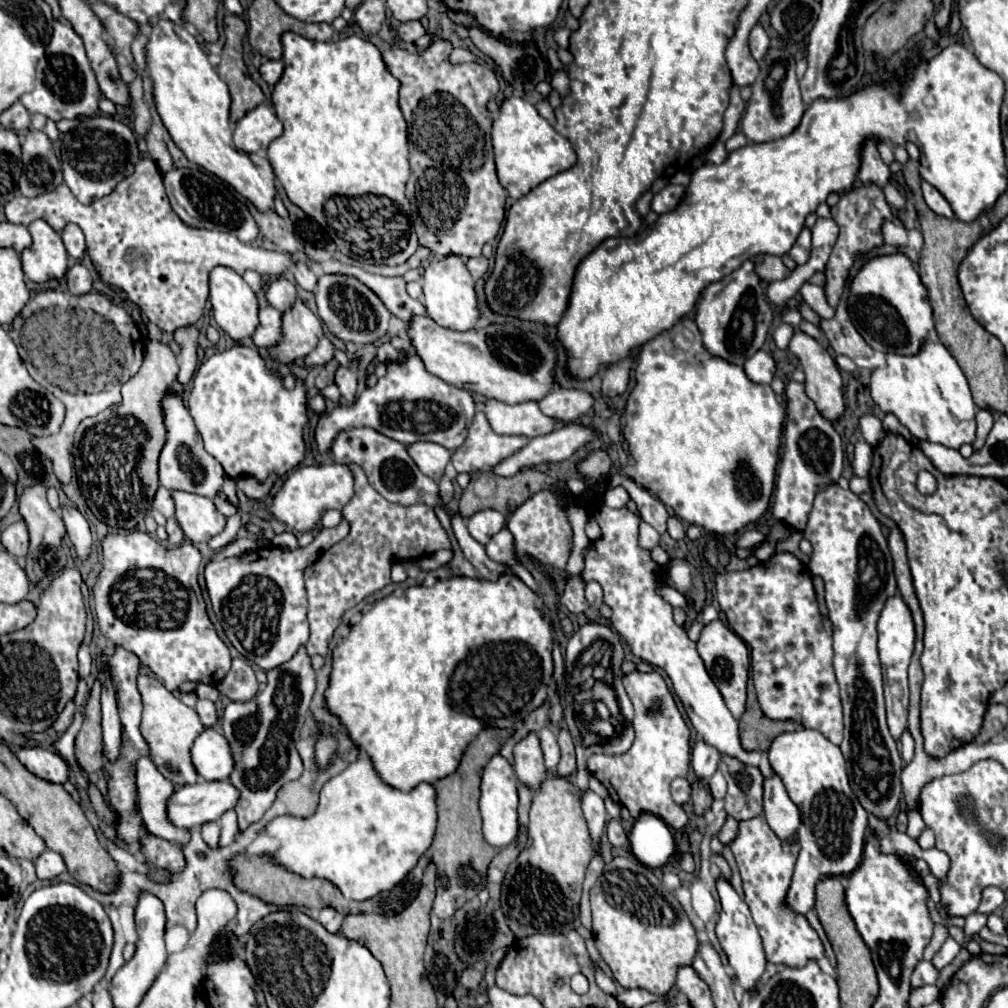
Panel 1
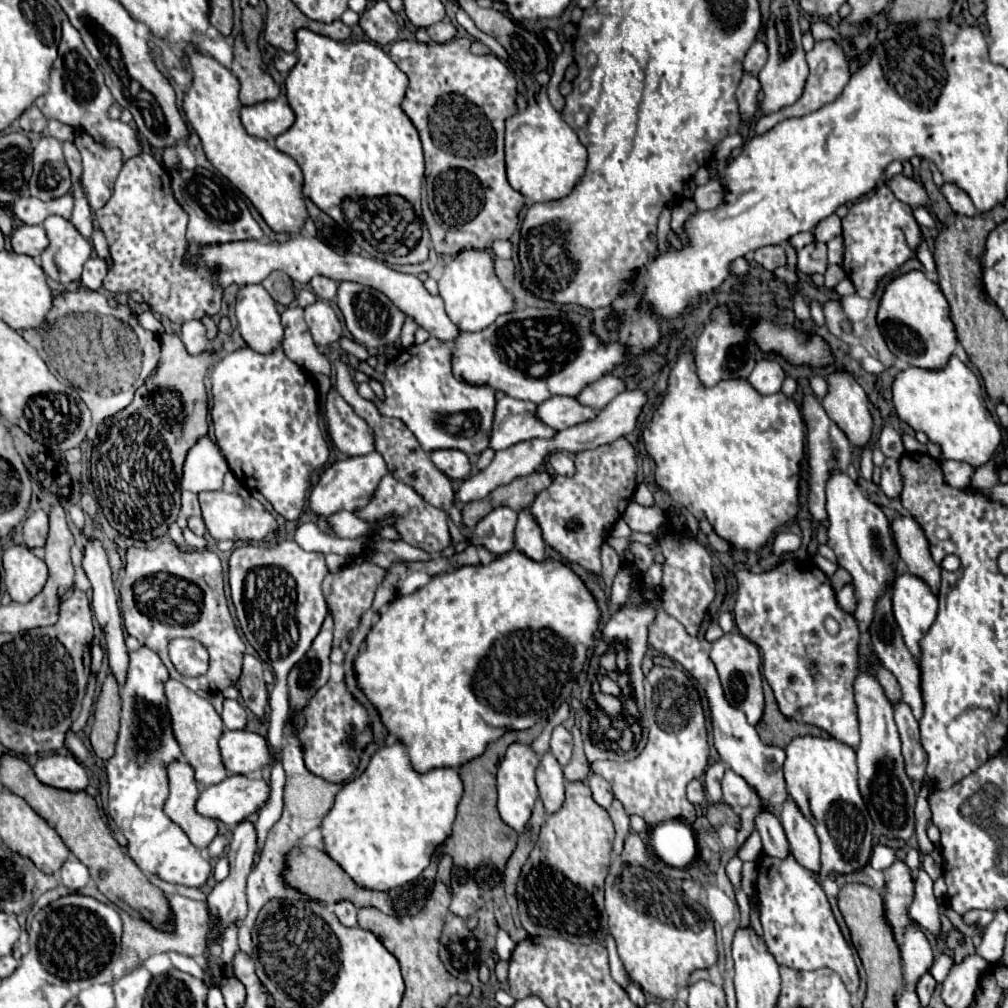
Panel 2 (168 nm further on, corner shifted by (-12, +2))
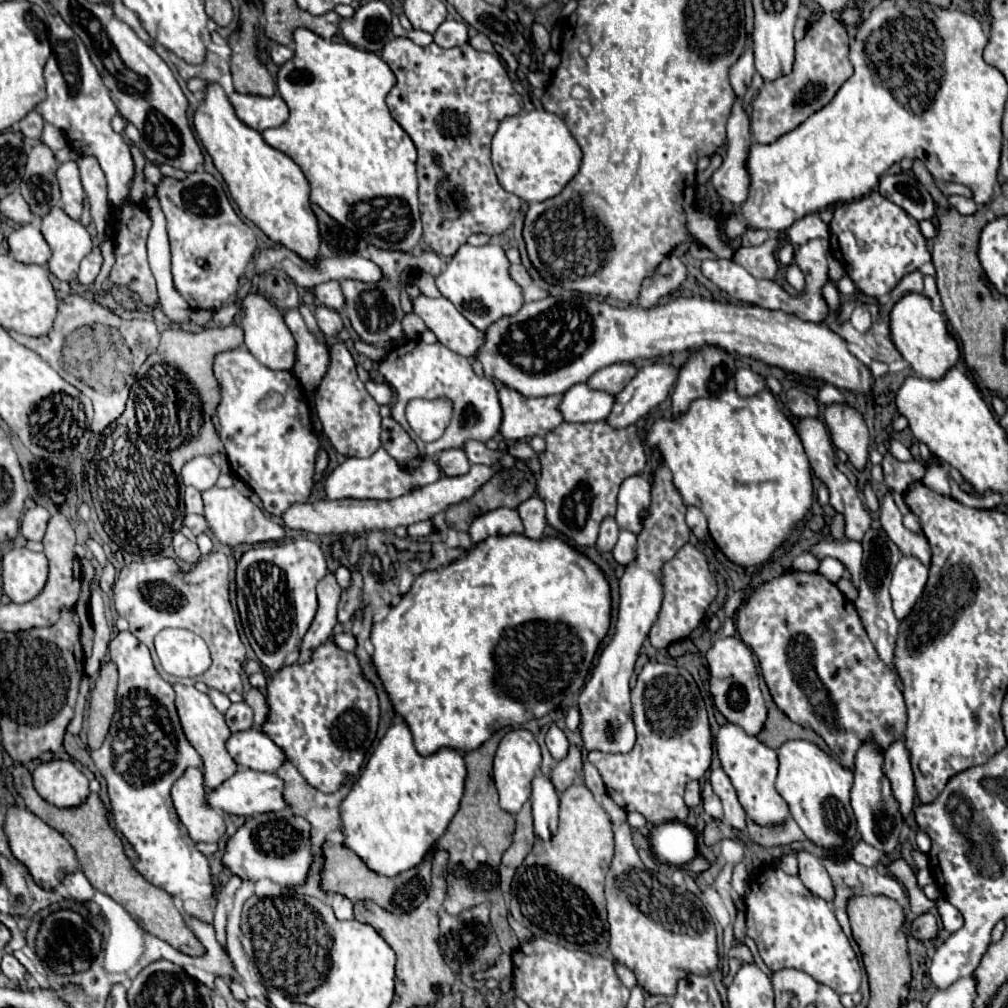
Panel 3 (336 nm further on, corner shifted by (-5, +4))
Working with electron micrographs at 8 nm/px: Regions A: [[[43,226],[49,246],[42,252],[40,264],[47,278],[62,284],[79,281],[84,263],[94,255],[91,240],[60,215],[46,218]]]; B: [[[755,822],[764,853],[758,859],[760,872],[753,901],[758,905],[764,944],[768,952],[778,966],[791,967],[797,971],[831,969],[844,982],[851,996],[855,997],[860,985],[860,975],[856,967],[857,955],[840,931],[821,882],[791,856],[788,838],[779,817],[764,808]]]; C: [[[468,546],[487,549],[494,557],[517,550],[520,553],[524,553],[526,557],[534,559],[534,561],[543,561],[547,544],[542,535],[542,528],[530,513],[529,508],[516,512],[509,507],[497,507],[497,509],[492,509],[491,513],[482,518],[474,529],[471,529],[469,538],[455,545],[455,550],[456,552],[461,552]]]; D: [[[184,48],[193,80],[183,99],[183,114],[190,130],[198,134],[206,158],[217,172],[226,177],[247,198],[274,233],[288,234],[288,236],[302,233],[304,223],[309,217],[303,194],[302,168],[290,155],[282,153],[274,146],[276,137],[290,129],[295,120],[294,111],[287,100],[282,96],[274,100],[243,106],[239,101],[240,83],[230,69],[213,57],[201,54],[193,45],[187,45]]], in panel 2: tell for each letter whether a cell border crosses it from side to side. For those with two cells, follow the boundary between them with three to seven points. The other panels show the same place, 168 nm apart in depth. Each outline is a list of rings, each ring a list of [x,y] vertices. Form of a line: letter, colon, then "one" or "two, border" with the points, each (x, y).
A: one
B: two, border (763, 853), (780, 859), (790, 856)
C: two, border (518, 512), (514, 527), (515, 549)
D: two, border (242, 105), (239, 115), (242, 126), (250, 134), (265, 138), (273, 145)

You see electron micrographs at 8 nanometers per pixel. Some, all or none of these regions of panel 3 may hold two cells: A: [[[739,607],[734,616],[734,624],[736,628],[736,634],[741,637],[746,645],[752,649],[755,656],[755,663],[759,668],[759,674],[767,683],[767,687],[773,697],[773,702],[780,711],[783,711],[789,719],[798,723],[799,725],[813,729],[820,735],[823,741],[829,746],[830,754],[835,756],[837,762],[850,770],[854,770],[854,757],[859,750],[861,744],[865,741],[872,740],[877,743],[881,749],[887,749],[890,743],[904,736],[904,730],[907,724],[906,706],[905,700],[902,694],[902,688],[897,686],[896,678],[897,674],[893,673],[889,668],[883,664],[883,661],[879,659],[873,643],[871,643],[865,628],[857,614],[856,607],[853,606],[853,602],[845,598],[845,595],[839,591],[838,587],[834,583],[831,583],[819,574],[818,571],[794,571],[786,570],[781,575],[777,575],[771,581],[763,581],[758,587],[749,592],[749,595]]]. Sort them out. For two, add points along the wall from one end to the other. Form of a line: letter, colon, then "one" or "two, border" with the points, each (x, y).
A: one

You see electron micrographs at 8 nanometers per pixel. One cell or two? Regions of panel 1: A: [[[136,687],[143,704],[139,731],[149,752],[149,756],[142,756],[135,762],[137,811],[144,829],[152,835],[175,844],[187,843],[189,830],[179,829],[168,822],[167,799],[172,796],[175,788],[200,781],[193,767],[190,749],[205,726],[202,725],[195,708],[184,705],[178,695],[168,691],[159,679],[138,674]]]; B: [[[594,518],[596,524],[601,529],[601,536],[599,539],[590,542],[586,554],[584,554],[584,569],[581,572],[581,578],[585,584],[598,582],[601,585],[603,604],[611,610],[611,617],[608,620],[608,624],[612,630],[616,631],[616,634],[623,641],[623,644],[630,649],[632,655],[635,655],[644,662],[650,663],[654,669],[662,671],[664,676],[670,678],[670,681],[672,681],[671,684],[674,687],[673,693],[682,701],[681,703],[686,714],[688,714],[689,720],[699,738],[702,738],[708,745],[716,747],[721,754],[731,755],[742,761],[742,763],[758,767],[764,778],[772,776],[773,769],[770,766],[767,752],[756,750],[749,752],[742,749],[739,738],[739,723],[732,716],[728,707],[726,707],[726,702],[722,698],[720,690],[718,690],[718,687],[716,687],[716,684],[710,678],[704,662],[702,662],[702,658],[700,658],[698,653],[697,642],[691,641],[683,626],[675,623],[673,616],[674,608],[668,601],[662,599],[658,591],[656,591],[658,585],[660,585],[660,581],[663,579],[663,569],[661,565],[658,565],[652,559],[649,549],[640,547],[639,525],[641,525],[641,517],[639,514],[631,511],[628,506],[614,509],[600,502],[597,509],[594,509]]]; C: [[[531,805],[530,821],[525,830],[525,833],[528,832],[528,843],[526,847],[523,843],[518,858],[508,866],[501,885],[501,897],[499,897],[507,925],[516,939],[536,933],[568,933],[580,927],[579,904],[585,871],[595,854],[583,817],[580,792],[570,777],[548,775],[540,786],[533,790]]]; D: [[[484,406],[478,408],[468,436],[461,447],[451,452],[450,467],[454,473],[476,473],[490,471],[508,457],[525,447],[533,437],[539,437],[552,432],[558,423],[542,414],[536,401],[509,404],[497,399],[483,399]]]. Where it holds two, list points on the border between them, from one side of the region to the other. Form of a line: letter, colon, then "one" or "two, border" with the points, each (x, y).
A: two, border (149, 755), (153, 765), (170, 781), (174, 788)
B: one
C: one
D: two, border (481, 408), (488, 425), (498, 434), (523, 435), (529, 439)

